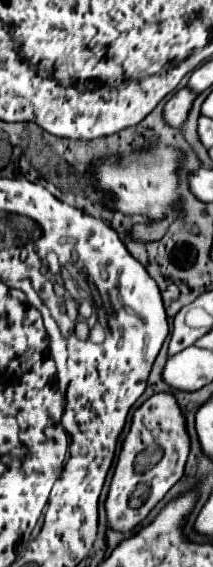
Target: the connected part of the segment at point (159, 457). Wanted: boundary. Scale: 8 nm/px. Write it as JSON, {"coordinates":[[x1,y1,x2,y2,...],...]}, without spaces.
{"coordinates":[[154,394,140,408,136,408,104,502,108,528,116,532,132,532,138,524,142,524,150,510,180,480,188,458,188,448,190,444,184,428,184,416,172,394]]}

